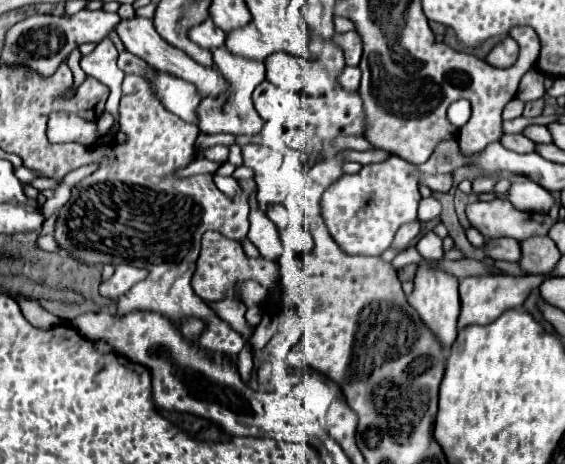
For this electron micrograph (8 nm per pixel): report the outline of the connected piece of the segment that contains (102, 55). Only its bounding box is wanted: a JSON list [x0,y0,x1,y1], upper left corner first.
[80,38,124,132]

